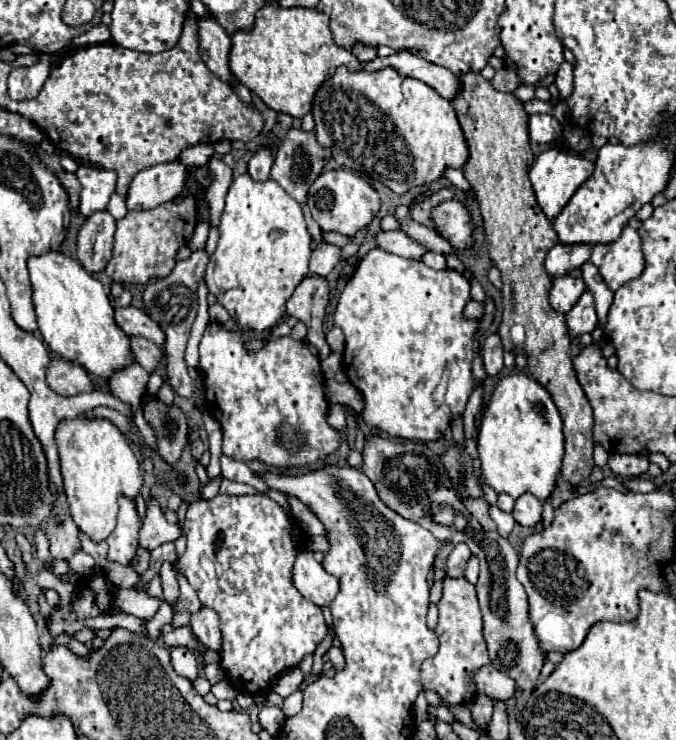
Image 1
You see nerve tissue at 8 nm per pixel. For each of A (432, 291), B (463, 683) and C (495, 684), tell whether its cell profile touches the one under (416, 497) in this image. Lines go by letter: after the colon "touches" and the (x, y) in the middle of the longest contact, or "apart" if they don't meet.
A: touches (398, 437)
B: touches (482, 624)
C: touches (505, 673)

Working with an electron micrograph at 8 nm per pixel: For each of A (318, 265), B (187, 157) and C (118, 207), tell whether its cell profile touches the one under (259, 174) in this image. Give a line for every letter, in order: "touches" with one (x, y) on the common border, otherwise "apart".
A: apart
B: apart
C: apart

